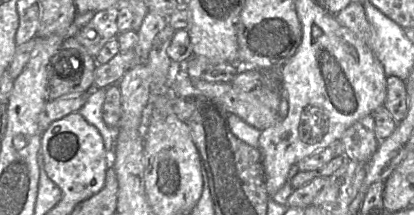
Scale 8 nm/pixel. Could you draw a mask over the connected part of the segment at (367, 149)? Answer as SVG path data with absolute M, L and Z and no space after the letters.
M366 115L356 121L344 132L340 141L347 159L366 164L379 146L373 115Z

